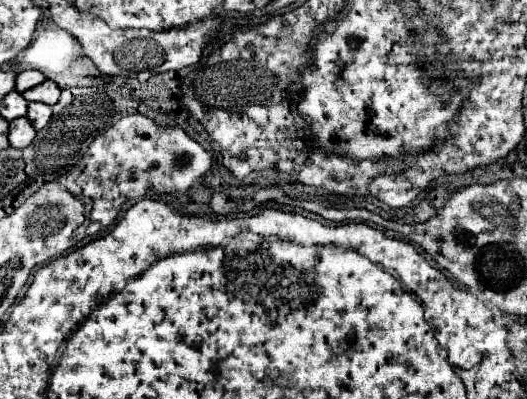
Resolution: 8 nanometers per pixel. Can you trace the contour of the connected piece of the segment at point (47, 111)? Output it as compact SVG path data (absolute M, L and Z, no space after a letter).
M29 102L27 118L35 130L41 130L51 118L51 108L47 104L41 104L41 102Z

